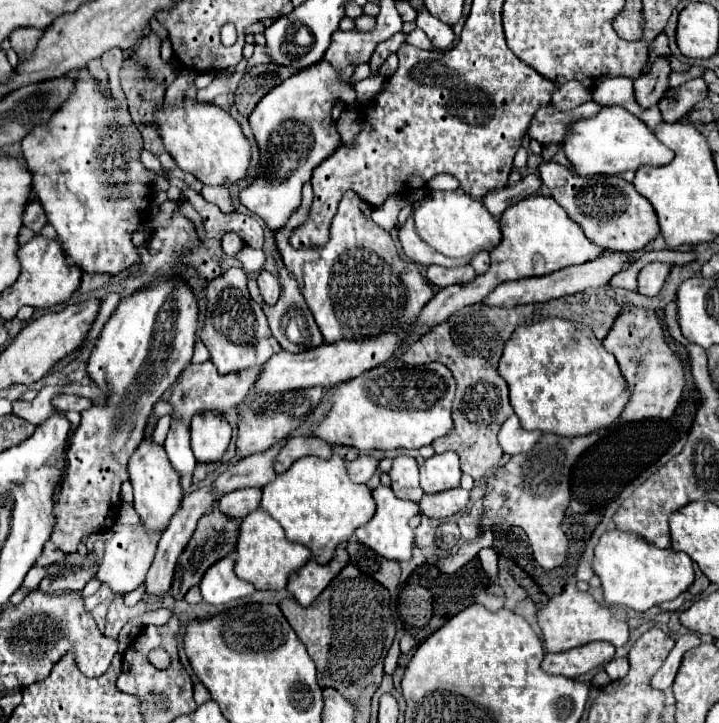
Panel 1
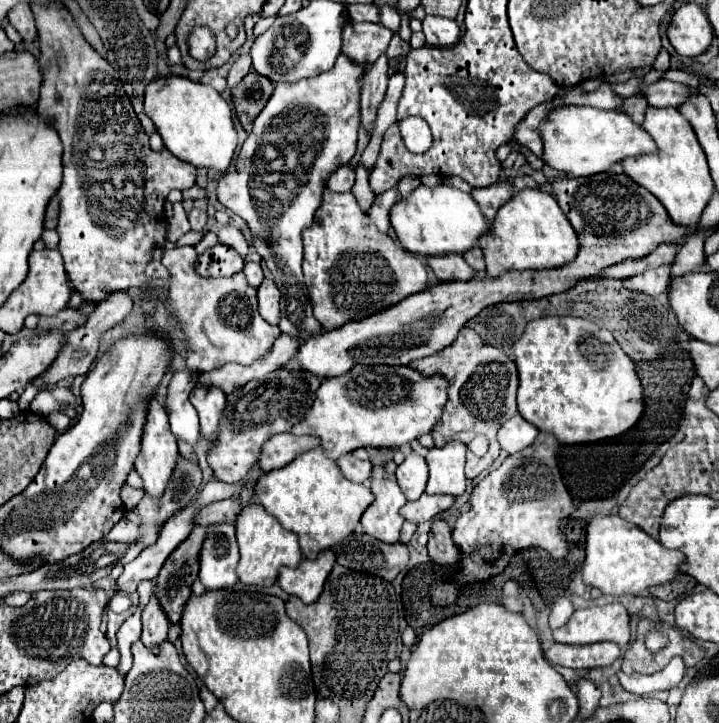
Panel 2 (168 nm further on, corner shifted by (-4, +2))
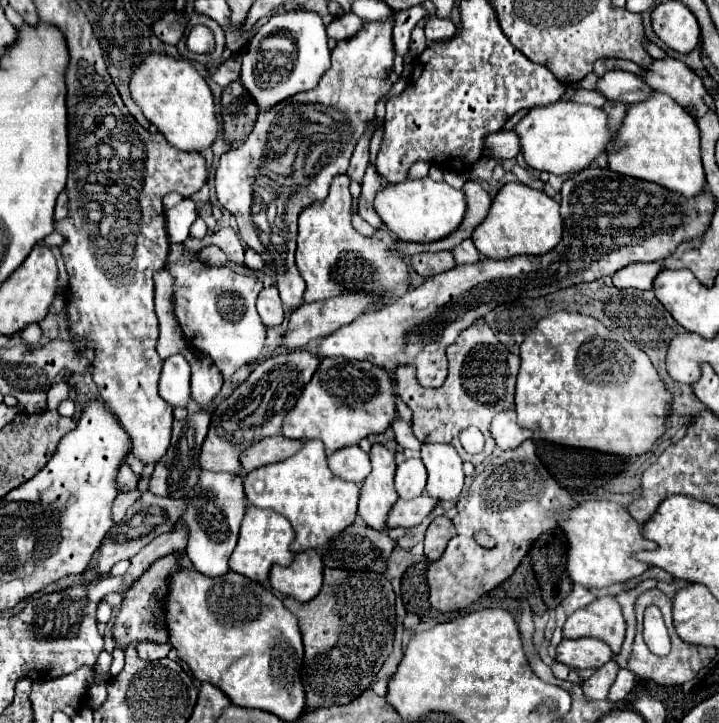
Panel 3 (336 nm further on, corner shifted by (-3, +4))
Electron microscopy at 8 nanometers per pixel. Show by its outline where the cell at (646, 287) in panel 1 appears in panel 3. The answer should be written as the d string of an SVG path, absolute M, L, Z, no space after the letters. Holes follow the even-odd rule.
M634 263L624 269L620 269L612 281L620 289L652 289L656 275L662 271L660 263Z

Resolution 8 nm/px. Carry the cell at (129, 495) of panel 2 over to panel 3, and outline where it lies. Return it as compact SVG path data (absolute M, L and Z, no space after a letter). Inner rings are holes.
M124 463L118 471L118 477L116 477L116 487L120 491L132 491L138 487L138 477L132 473L132 469Z

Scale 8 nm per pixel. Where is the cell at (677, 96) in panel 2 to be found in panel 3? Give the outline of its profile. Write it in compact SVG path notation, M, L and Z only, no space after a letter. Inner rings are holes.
M608 71L604 77L600 77L596 89L612 101L624 101L628 105L646 101L654 89L638 75L628 71Z

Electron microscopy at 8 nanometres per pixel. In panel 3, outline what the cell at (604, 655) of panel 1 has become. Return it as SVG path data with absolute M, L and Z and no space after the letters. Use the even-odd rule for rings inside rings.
M562 639L562 643L556 647L556 661L564 663L572 669L598 669L604 663L612 661L614 653L608 649L608 645L600 639Z

